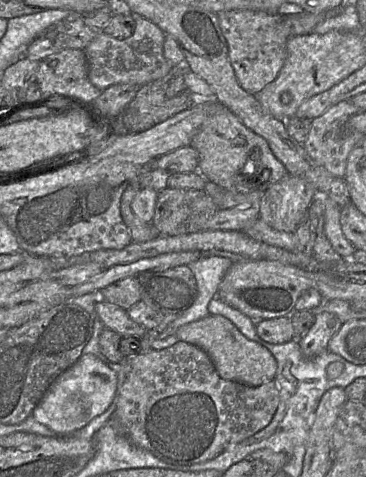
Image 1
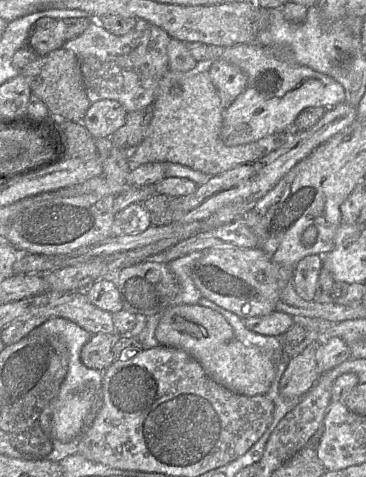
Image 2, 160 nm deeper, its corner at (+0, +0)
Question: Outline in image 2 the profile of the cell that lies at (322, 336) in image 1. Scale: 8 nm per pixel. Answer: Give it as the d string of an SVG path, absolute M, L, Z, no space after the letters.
M321 341L307 346L300 354L289 358L285 372L280 379L279 392L293 398L304 396L319 379L316 350Z

